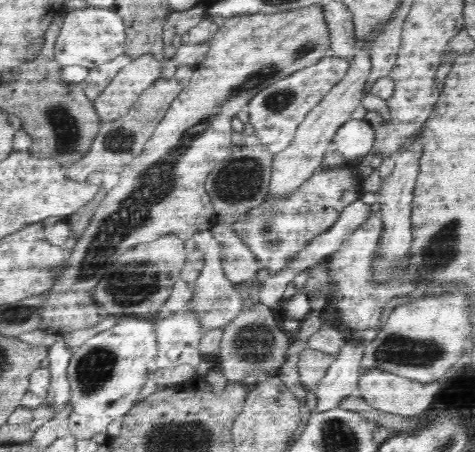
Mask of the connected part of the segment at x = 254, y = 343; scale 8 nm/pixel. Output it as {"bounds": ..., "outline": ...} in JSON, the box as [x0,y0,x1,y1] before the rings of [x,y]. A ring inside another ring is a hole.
{"bounds":[218,304,292,382],"outline":[[[264,304],[256,308],[250,308],[250,306],[246,306],[246,309],[242,308],[239,315],[225,326],[222,335],[220,352],[218,352],[220,370],[228,380],[236,382],[250,375],[260,376],[262,381],[266,376],[277,376],[292,342],[290,334],[278,326],[274,309]]]}

